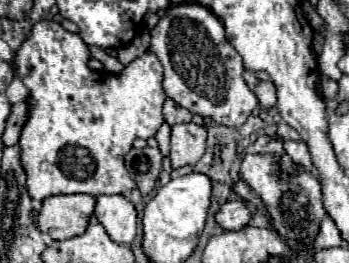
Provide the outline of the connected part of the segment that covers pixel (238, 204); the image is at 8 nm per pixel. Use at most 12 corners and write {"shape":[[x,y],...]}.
{"shape":[[242,200],[222,204],[216,220],[224,230],[242,230],[252,212]]}

